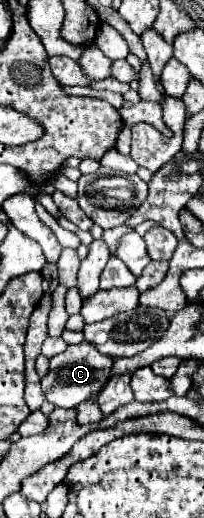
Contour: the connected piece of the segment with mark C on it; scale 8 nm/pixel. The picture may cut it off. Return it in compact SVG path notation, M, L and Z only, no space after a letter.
M82 342L82 344L76 344L76 346L68 346L64 352L60 352L58 356L50 358L50 366L48 366L50 372L40 380L44 396L54 406L76 408L78 404L82 404L84 400L92 398L102 388L102 384L106 382L106 378L110 374L110 366L112 366L112 358L100 354L88 342Z

